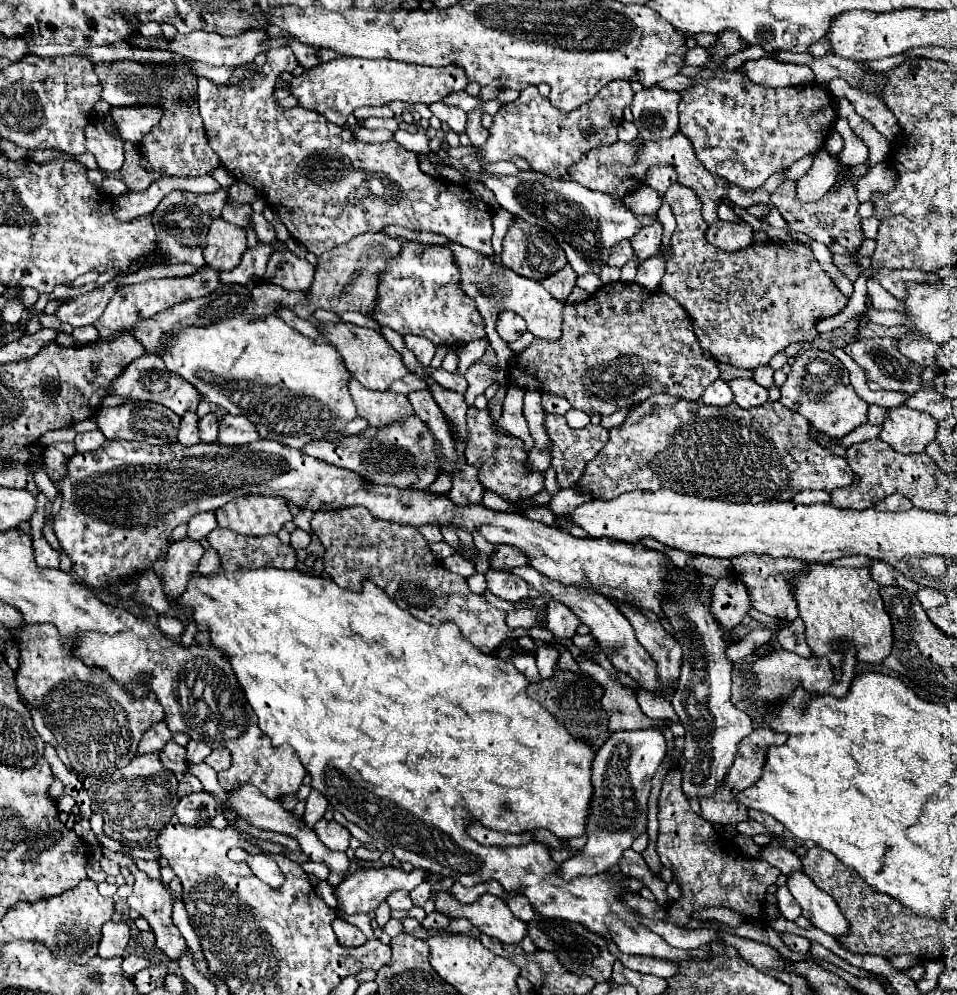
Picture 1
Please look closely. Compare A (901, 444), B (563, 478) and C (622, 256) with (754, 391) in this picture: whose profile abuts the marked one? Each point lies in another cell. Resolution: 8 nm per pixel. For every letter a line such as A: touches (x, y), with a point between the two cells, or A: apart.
A: apart
B: apart
C: apart

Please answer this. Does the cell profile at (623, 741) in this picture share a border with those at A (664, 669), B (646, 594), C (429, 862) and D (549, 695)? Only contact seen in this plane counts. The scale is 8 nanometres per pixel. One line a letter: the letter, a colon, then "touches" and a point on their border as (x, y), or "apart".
A: apart
B: apart
C: touches (591, 793)
D: touches (604, 742)

